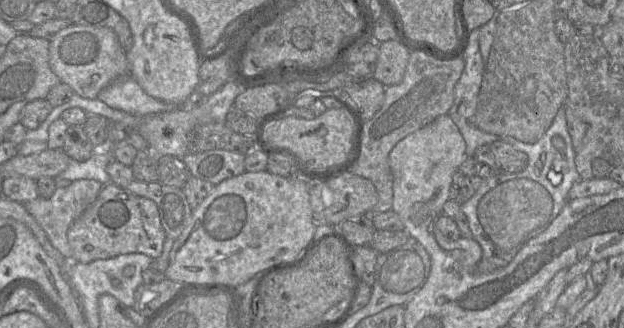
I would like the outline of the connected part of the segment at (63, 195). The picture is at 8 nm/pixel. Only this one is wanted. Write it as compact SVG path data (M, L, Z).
M76 180L71 182L67 187L56 188L53 195L48 199L37 197L36 199L23 203L27 212L44 230L51 244L67 260L73 260L72 250L67 239L68 229L96 200L103 186L96 180Z

